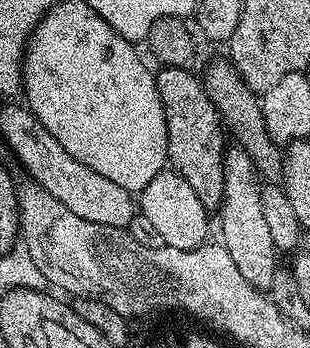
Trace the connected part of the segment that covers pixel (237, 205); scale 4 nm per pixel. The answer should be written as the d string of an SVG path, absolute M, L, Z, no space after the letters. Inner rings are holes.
M238 146L225 149L222 161L224 162L224 194L220 205L222 212L221 243L232 254L232 262L236 262L236 270L244 274L244 278L254 288L269 290L272 278L279 271L279 253L272 242L272 234L268 231L268 222L264 219L262 205L262 188L252 158L238 158Z

